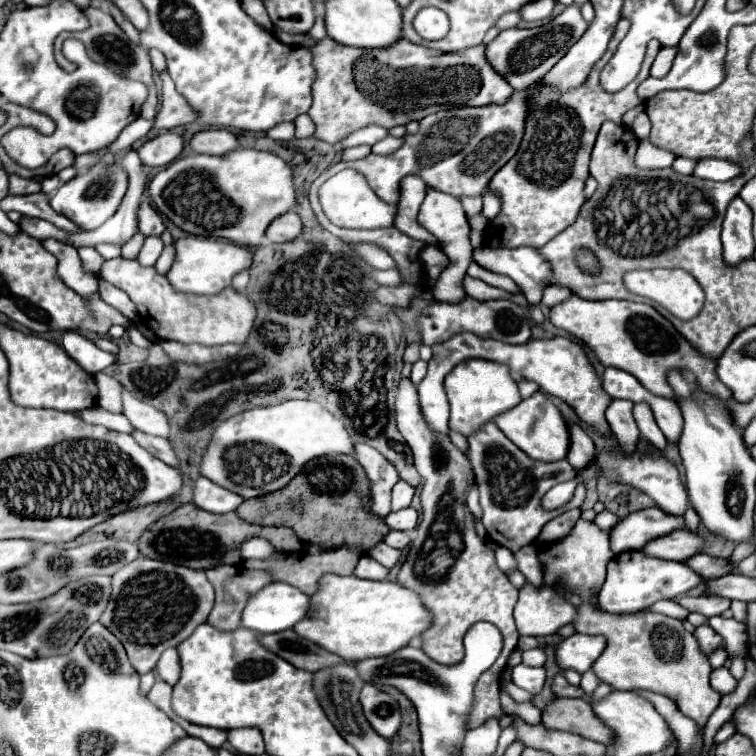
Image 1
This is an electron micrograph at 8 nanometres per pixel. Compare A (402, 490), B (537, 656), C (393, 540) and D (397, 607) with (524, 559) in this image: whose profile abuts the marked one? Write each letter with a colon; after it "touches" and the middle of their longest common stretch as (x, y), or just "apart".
A: apart
B: apart
C: apart
D: apart

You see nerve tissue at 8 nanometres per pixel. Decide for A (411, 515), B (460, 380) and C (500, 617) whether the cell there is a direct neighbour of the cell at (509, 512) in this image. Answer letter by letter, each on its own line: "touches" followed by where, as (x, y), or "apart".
A: apart
B: touches (479, 428)
C: touches (471, 466)

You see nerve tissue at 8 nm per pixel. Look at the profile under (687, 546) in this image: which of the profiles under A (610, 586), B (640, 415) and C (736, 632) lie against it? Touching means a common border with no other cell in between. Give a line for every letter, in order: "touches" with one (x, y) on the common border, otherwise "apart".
A: touches (660, 557)
B: apart
C: apart

